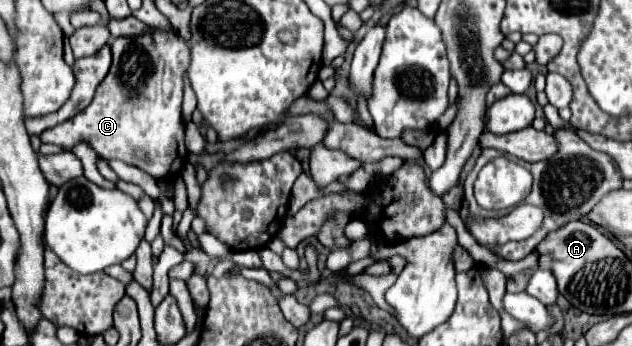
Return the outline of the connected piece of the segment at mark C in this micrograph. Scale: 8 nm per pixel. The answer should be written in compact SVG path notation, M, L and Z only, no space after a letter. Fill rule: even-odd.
M156 28L152 34L112 40L112 66L94 100L72 120L44 130L40 140L58 144L62 150L86 140L106 160L116 158L138 166L156 180L176 176L188 160L182 124L182 74L186 66L188 46L174 30L162 32ZM136 150L146 152L148 160L136 160Z

